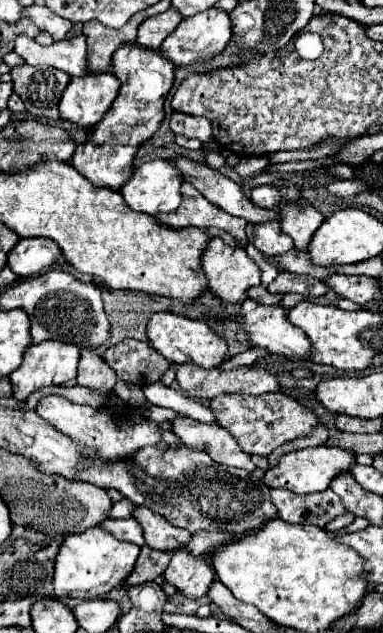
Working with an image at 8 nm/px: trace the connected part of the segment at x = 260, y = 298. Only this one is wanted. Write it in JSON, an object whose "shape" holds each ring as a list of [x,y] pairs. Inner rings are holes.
{"shape":[[[263,286],[249,288],[247,294],[249,294],[249,298],[255,300],[257,304],[281,304],[281,300],[283,300],[281,294],[271,294],[271,292],[267,292]]]}

